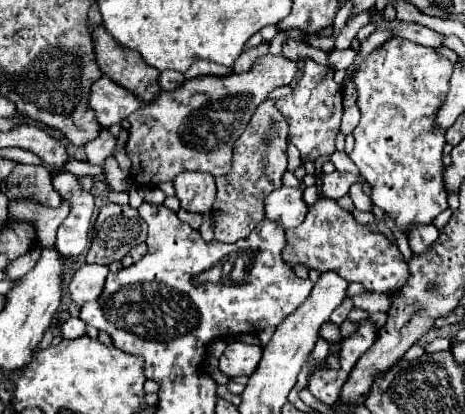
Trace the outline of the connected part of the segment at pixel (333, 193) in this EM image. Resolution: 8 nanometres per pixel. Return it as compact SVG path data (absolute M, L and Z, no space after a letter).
M332 171L332 173L324 175L322 181L324 181L322 193L324 193L328 199L338 199L338 197L346 195L348 189L350 189L354 183L364 183L364 179L362 179L360 175L346 173L346 171Z

